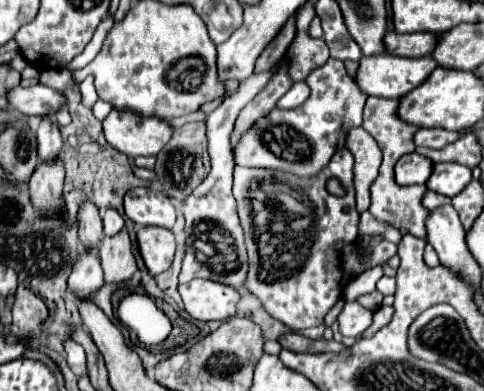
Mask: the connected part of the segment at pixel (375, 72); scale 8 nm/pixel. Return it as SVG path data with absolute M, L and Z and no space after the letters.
M375 55L363 57L357 71L357 83L367 95L399 99L411 89L419 87L437 67L435 59L419 57L393 57L393 55Z

